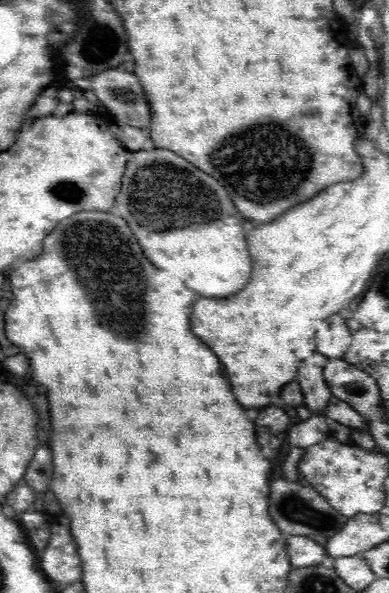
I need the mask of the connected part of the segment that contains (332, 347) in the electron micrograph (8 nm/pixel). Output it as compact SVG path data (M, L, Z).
M339 313L324 319L316 331L317 351L328 360L342 358L352 343L347 325L347 314Z

